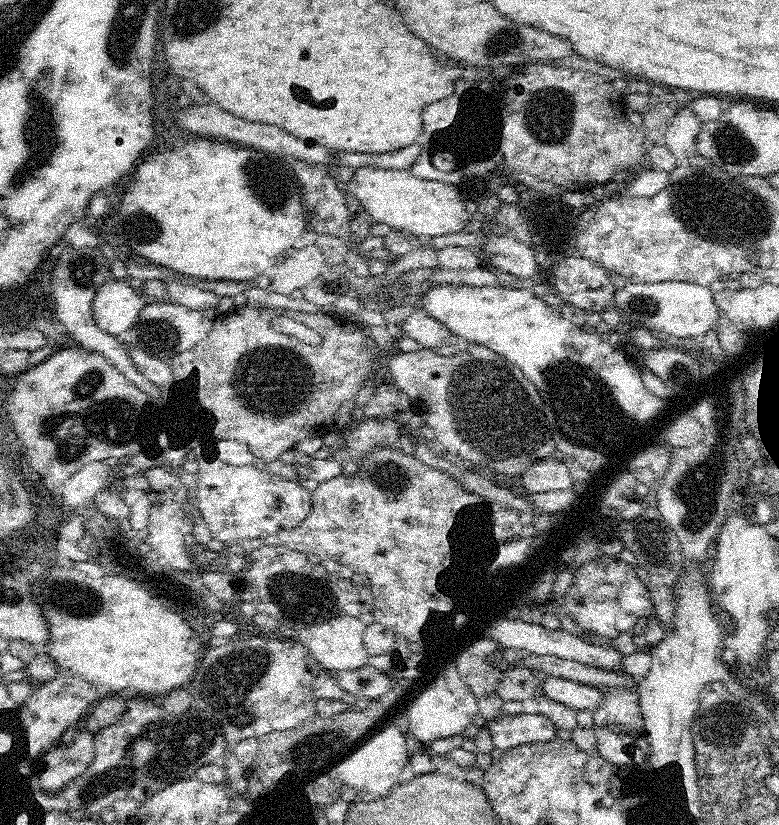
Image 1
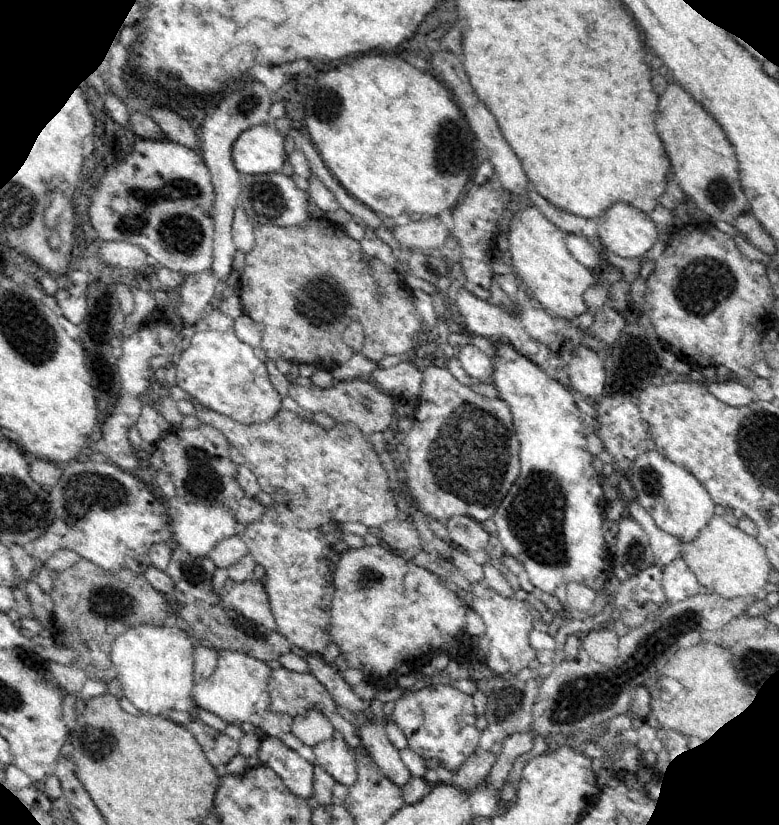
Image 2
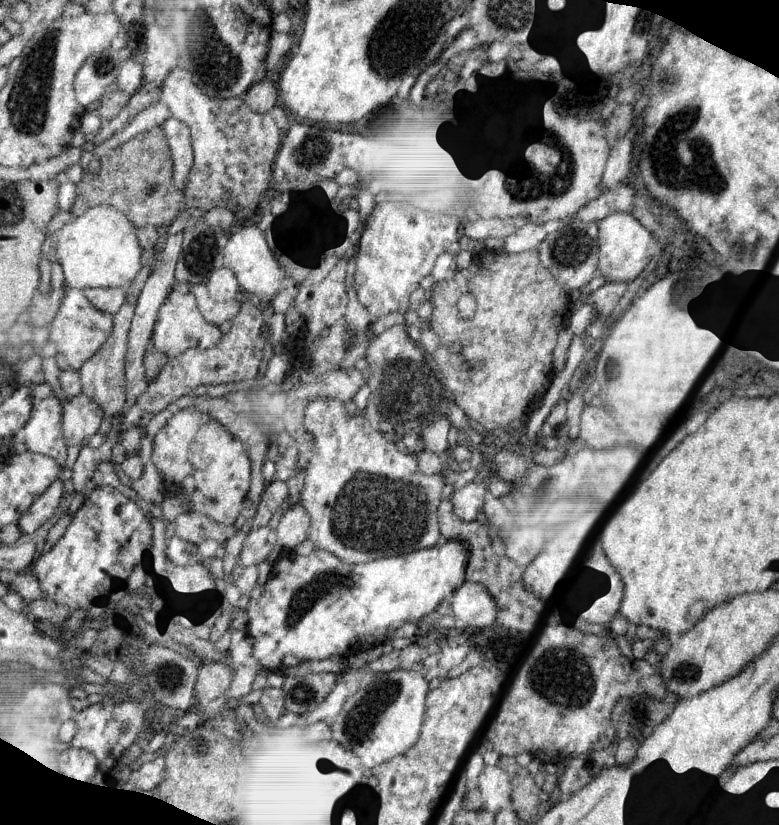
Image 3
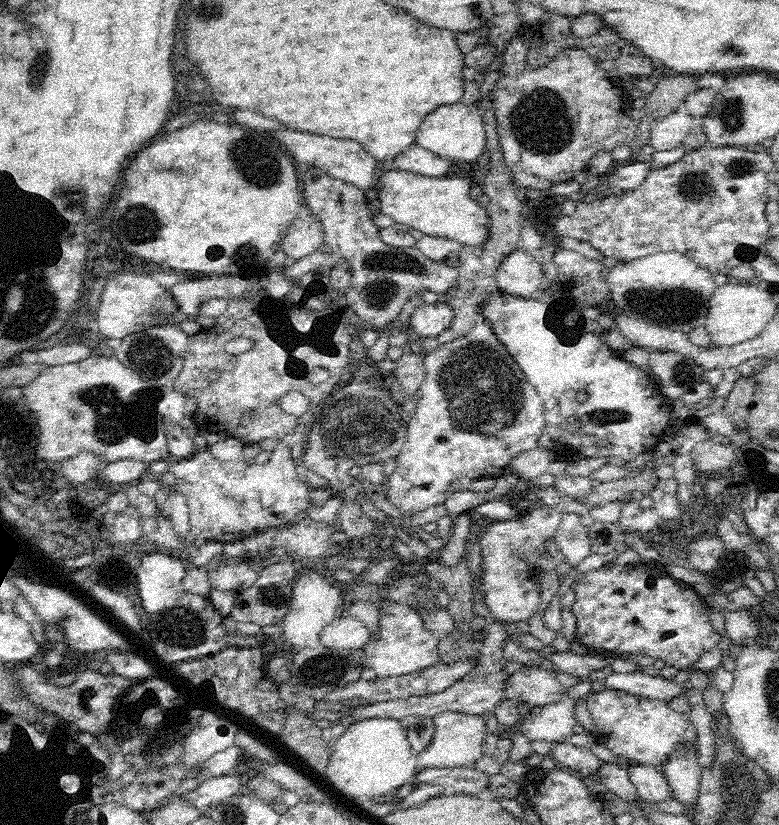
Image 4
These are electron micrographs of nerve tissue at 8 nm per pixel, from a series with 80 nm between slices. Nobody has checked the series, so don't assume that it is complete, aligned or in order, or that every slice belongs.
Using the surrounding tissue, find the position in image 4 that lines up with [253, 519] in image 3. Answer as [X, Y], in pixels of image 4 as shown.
[543, 498]

